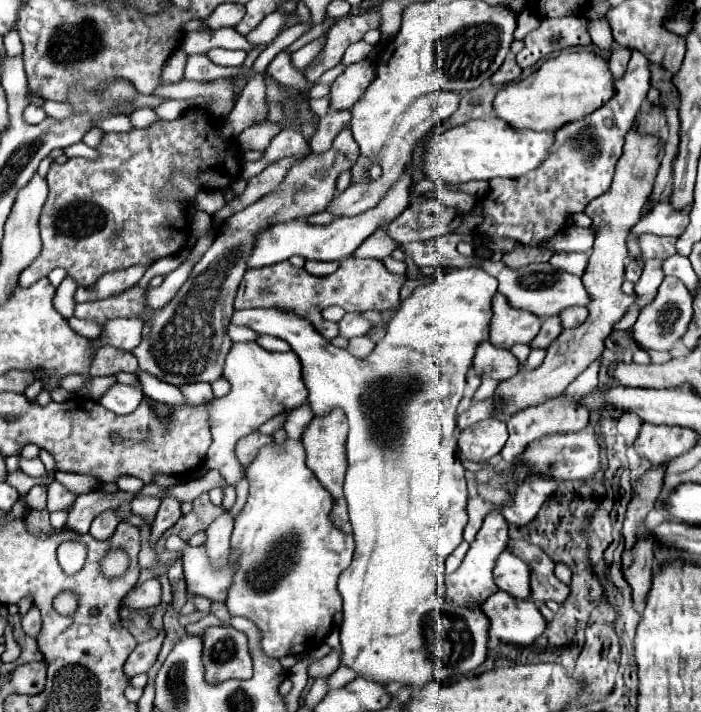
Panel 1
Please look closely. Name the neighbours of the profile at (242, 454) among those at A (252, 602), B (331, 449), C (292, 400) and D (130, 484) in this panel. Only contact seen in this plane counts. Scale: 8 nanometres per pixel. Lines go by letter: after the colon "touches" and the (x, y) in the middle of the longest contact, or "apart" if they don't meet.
A: touches (257, 453)
B: apart
C: touches (234, 449)
D: apart

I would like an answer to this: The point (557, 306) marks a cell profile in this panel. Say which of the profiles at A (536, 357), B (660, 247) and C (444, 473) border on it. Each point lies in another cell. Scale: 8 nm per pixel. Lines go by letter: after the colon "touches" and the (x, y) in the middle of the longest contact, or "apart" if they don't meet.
A: apart
B: apart
C: touches (491, 275)

